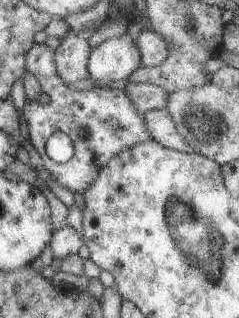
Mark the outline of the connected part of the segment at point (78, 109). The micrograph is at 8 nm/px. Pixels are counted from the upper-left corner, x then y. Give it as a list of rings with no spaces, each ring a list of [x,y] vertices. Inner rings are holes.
[[[35,43],[25,54],[26,70],[35,76],[41,92],[49,97],[46,105],[38,104],[37,101],[24,104],[23,116],[27,123],[27,136],[51,178],[71,193],[83,193],[87,192],[87,188],[91,188],[91,184],[95,184],[93,180],[99,174],[99,168],[107,164],[107,160],[111,160],[121,150],[127,150],[153,138],[149,128],[145,126],[143,112],[139,112],[131,104],[124,91],[107,90],[99,84],[91,90],[81,92],[69,89],[57,76],[53,60],[54,50],[43,44]],[[56,131],[65,134],[73,146],[73,156],[65,163],[55,163],[45,156],[45,140]]]

